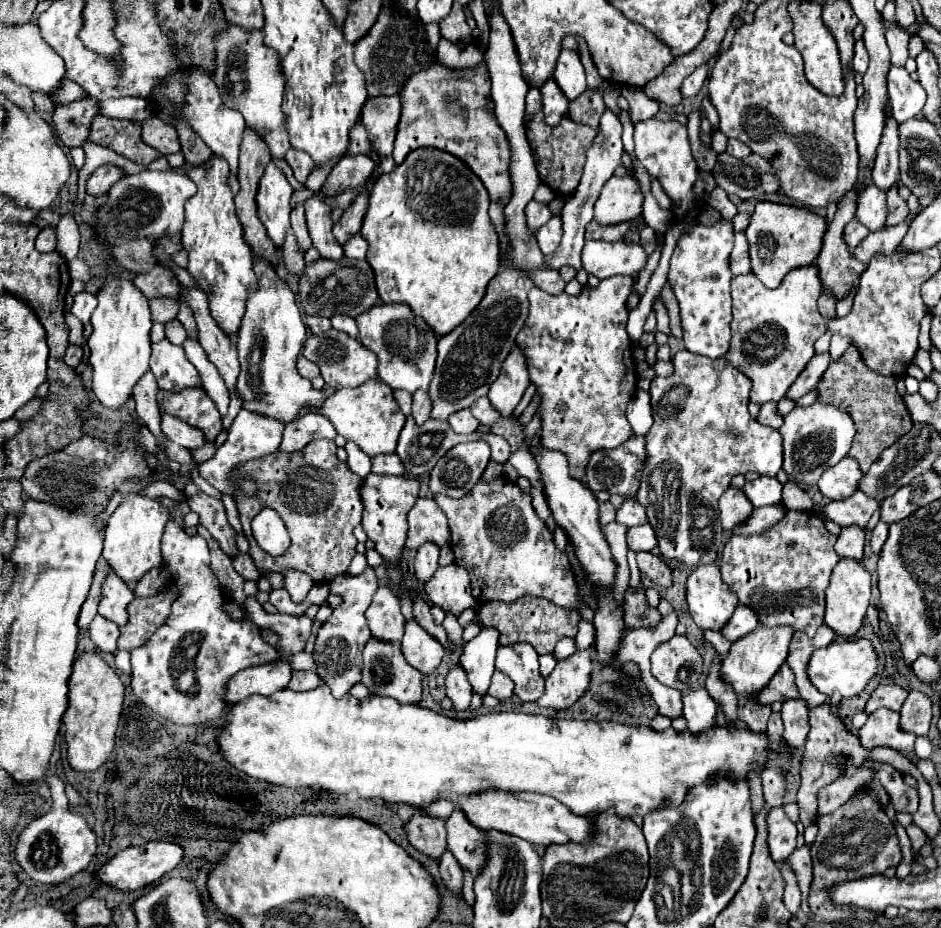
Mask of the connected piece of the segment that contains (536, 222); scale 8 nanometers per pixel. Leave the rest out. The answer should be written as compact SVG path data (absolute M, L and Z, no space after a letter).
M530 200L528 206L524 208L524 214L526 214L526 224L530 230L538 230L540 226L544 226L550 218L552 218L552 212L548 210L546 204L540 204L536 200Z

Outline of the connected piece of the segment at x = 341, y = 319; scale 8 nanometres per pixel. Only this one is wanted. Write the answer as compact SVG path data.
M336 316L336 318L332 318L330 322L332 322L332 328L342 330L342 332L346 332L348 336L356 338L358 330L356 330L356 322L354 322L354 318L350 318L350 316Z

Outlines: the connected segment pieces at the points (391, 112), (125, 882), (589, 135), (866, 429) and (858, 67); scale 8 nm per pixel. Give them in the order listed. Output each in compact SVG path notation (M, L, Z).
M380 96L380 98L368 100L362 106L362 122L368 130L374 150L380 156L392 154L394 150L400 108L402 108L400 96Z
M146 842L142 846L130 846L122 852L118 852L114 858L110 858L98 872L96 878L100 884L122 890L122 892L132 892L138 888L144 888L156 880L160 880L160 876L164 876L166 872L170 872L178 860L182 860L182 848L178 848L172 842Z
M542 116L532 120L528 124L528 140L530 146L536 150L538 156L538 174L540 180L550 186L556 194L560 196L570 196L582 176L582 164L586 162L586 148L592 144L596 130L590 126L580 126L570 122L570 118L562 118L562 124L558 124L558 128L550 128L548 124L544 124Z
M848 350L840 360L832 362L816 390L822 404L832 404L852 416L856 424L856 436L848 456L860 464L862 472L866 472L866 468L870 468L870 464L874 464L874 460L878 460L878 456L890 444L898 442L912 428L912 420L902 404L902 396L896 392L896 380L870 372L870 368L862 364L858 350Z
M856 42L856 48L854 48L854 58L852 58L852 64L854 64L854 70L858 74L864 74L866 68L868 68L868 50L864 46L864 42Z

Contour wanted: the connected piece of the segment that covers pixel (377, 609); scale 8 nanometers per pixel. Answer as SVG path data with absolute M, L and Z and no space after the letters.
M380 586L376 590L374 600L366 610L366 622L372 638L382 642L402 642L406 620L400 612L400 600L390 586Z

